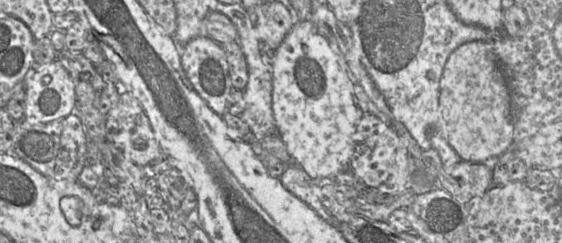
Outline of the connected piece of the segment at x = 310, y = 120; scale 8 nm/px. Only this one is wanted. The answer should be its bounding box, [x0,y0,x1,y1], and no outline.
[272,21,362,179]

